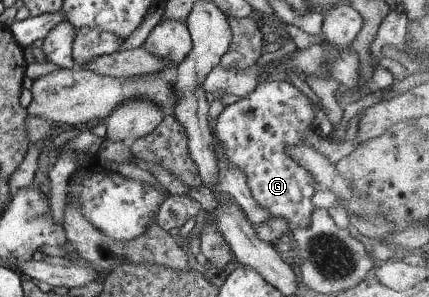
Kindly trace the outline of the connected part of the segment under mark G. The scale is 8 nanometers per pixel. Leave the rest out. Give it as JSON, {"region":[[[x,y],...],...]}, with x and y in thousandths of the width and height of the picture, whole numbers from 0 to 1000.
{"region":[[[622,266],[615,279],[604,279],[576,323],[524,357],[501,384],[497,458],[517,485],[522,535],[538,562],[569,579],[587,670],[627,721],[657,727],[671,747],[676,774],[688,764],[711,768],[720,754],[732,697],[725,687],[725,660],[737,640],[730,633],[734,623],[727,620],[725,586],[667,522],[667,498],[702,481],[709,438],[730,441],[723,424],[727,397],[730,367],[723,337],[669,266]]]}

